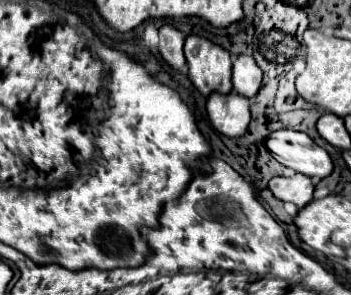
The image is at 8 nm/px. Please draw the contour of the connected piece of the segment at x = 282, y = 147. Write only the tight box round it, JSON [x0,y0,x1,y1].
[265,131,333,179]

